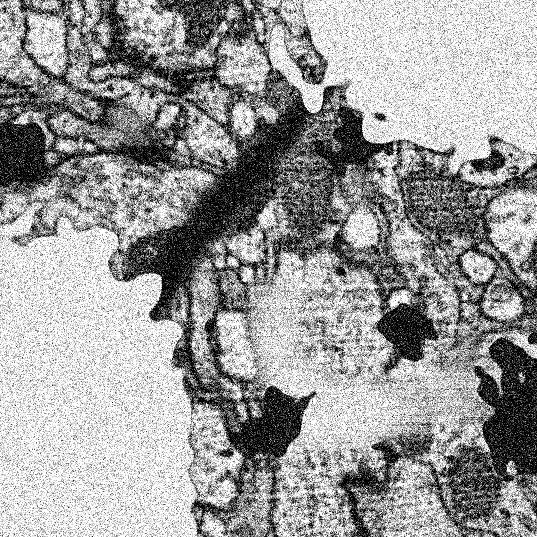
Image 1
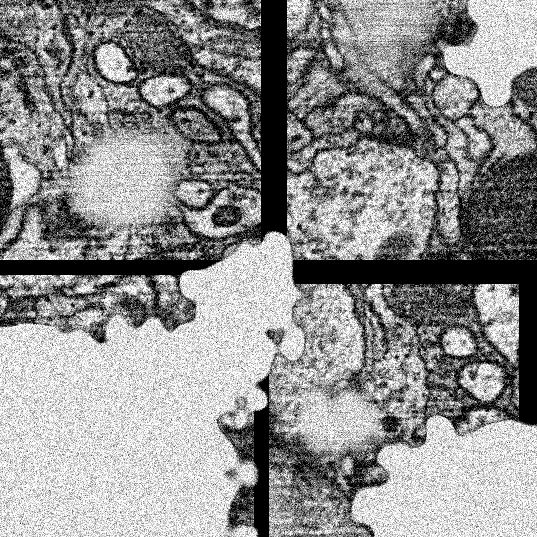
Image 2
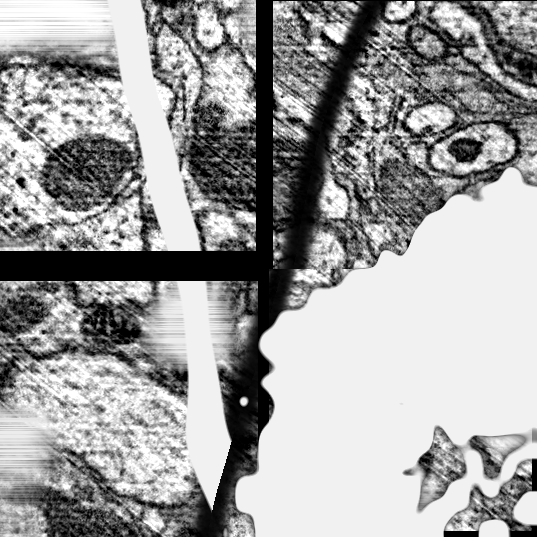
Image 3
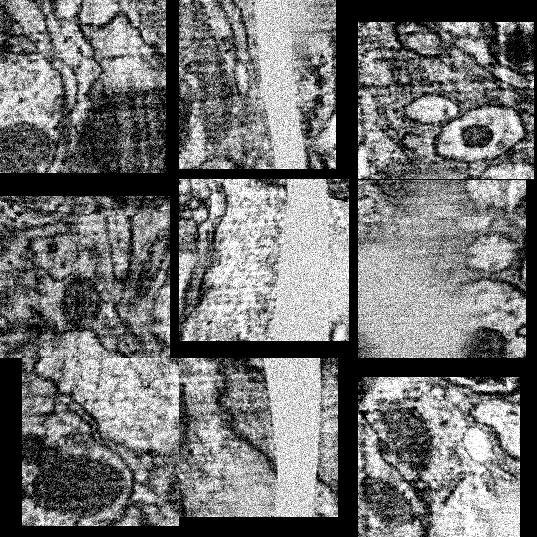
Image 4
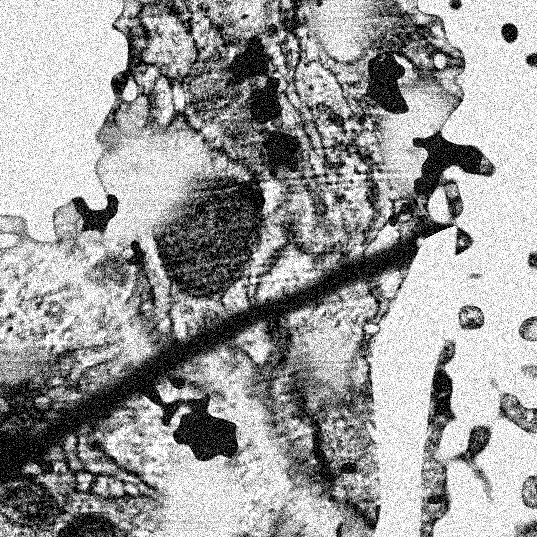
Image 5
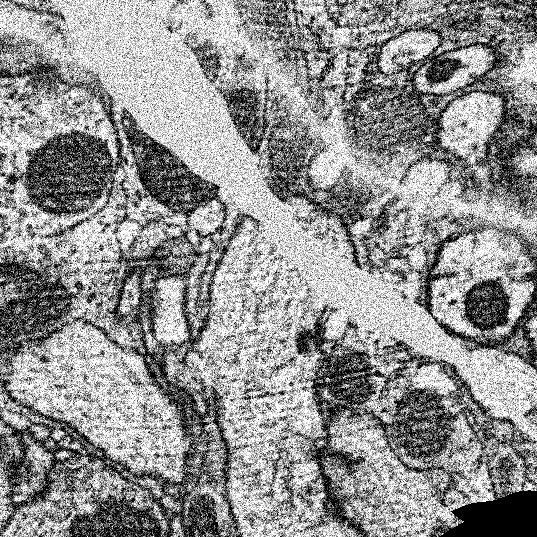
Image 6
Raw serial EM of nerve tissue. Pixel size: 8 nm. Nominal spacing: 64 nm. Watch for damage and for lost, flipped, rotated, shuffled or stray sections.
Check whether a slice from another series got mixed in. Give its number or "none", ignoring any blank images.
none

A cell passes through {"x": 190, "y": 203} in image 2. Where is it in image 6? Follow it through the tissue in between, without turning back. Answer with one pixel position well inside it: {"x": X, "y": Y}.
{"x": 407, "y": 49}

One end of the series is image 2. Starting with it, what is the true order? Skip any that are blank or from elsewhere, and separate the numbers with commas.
2, 5, 4, 3, 1, 6

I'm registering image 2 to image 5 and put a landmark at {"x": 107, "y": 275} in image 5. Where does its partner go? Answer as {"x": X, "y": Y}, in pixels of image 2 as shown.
{"x": 402, "y": 238}

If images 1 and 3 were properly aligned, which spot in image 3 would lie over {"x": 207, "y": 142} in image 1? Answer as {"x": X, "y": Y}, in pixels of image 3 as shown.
{"x": 171, "y": 55}

